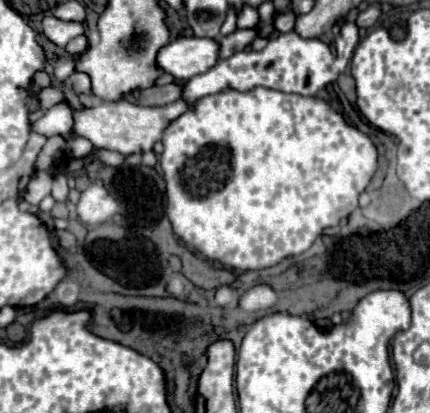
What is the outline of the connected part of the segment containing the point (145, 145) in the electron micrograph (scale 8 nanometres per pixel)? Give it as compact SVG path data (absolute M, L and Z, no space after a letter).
M116 100L116 102L100 102L94 108L84 108L82 112L74 110L74 136L82 136L88 138L94 148L106 148L106 150L116 150L120 154L132 154L138 150L152 150L154 142L160 140L164 126L168 126L168 122L176 120L180 114L184 114L188 108L192 108L190 104L176 100L168 106L140 106L140 104L132 104L126 100Z

